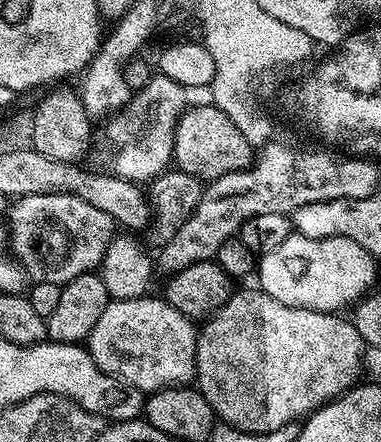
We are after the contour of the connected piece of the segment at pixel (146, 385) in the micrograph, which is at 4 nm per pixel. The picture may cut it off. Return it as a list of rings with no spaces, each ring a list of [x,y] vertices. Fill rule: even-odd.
[[[154,296],[109,301],[98,318],[88,339],[88,349],[95,364],[107,373],[130,382],[143,393],[151,394],[166,387],[184,386],[193,381],[196,373],[197,327],[188,328],[192,320],[170,306],[167,300]]]

